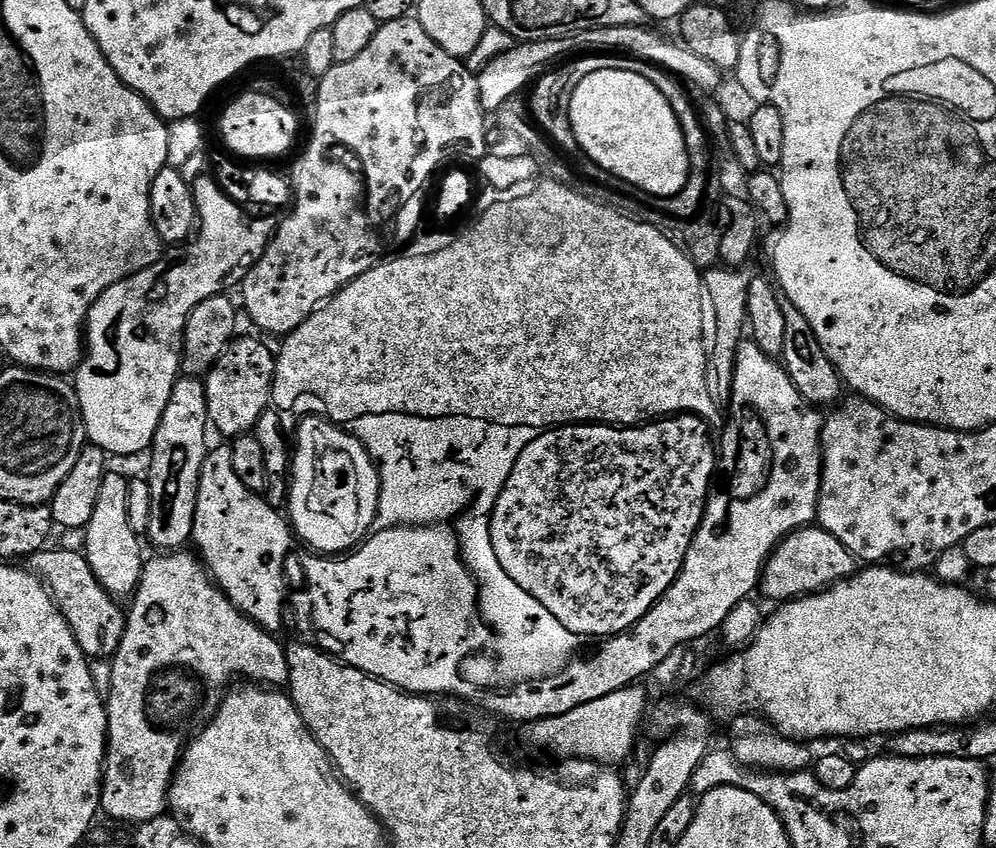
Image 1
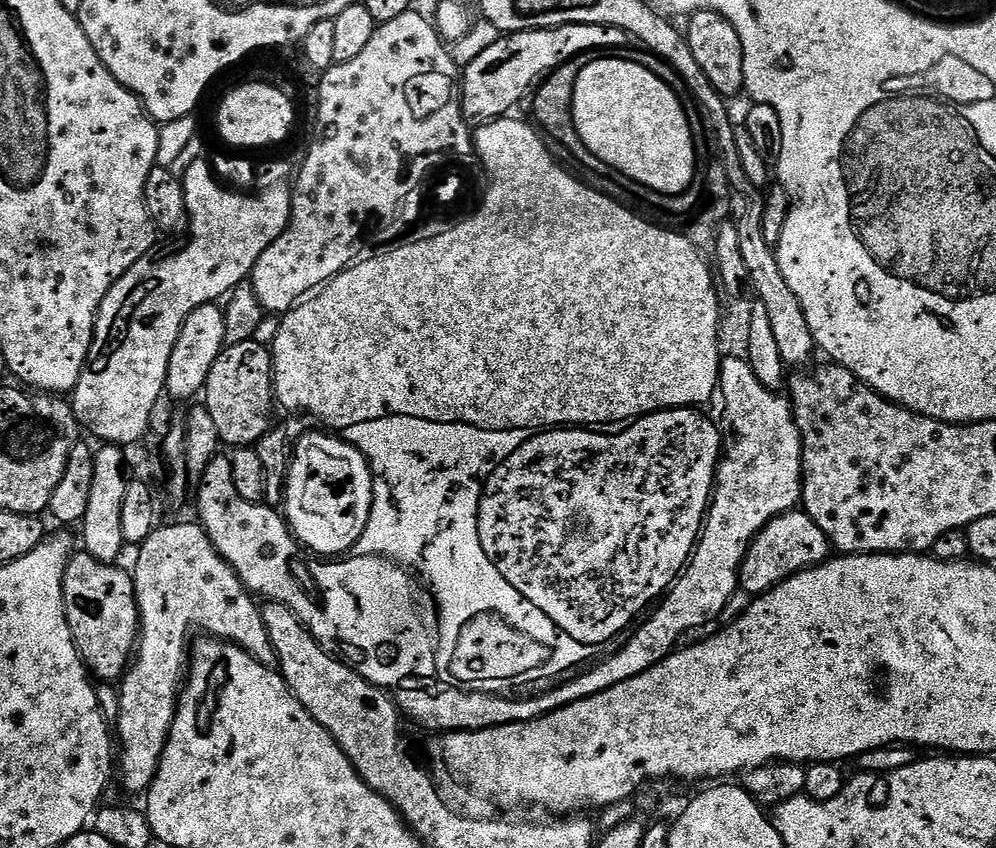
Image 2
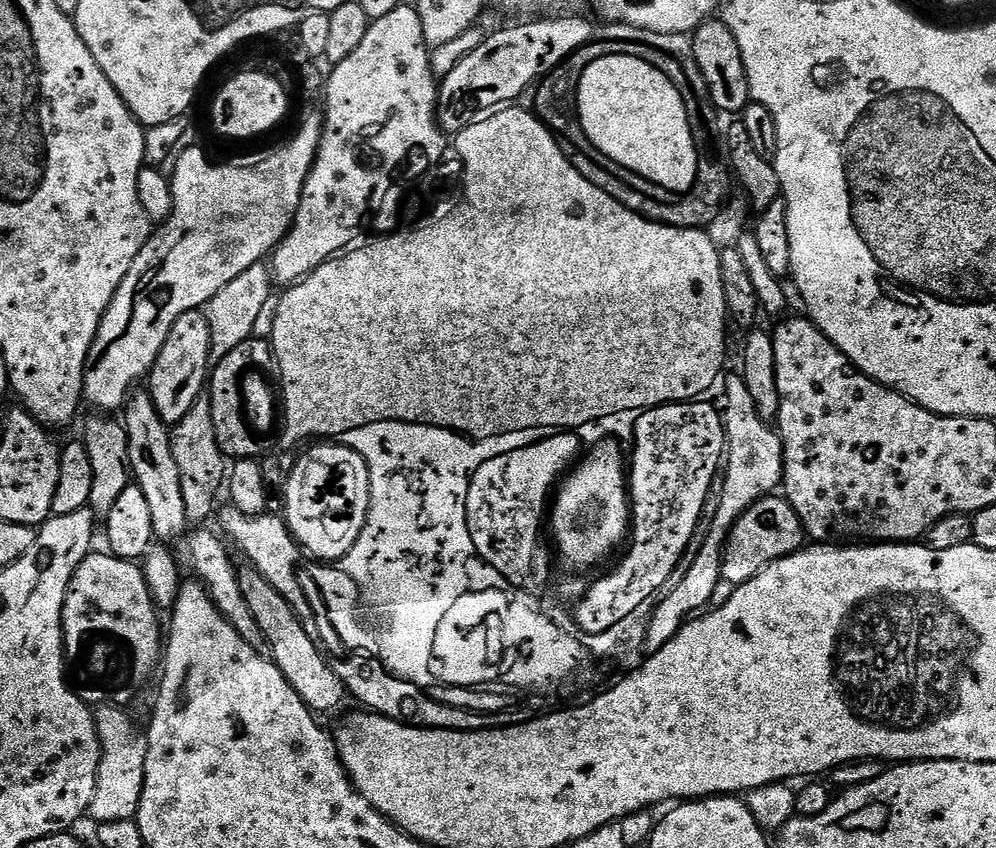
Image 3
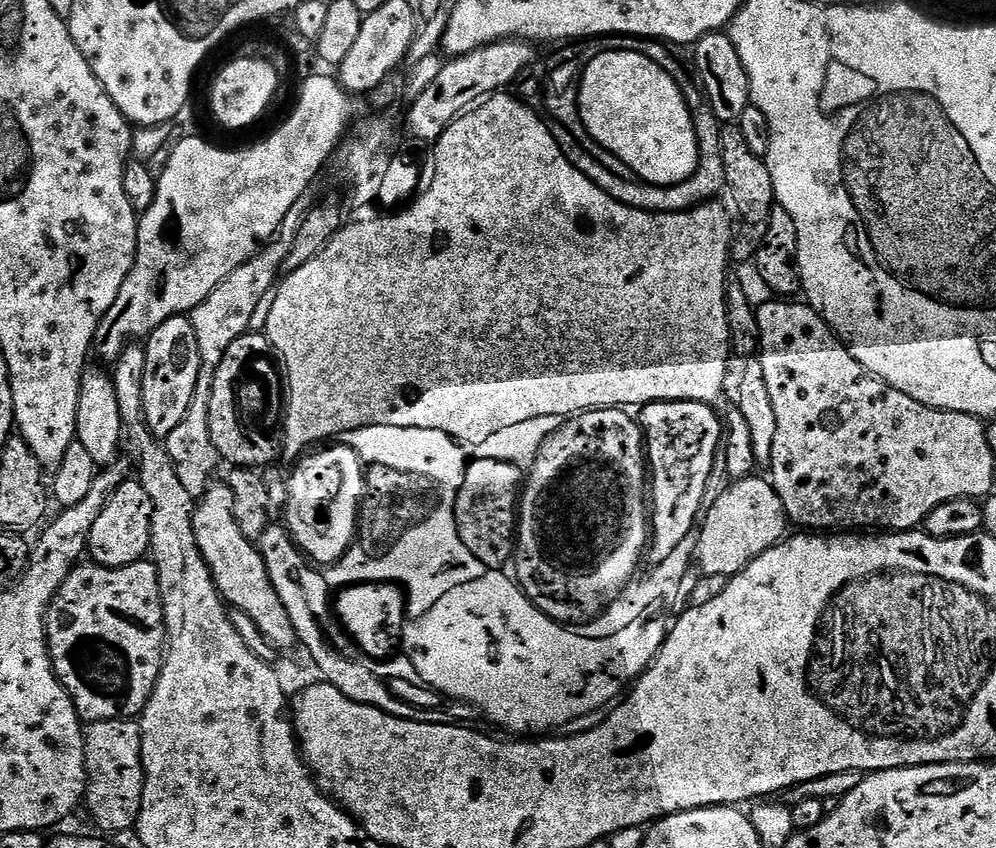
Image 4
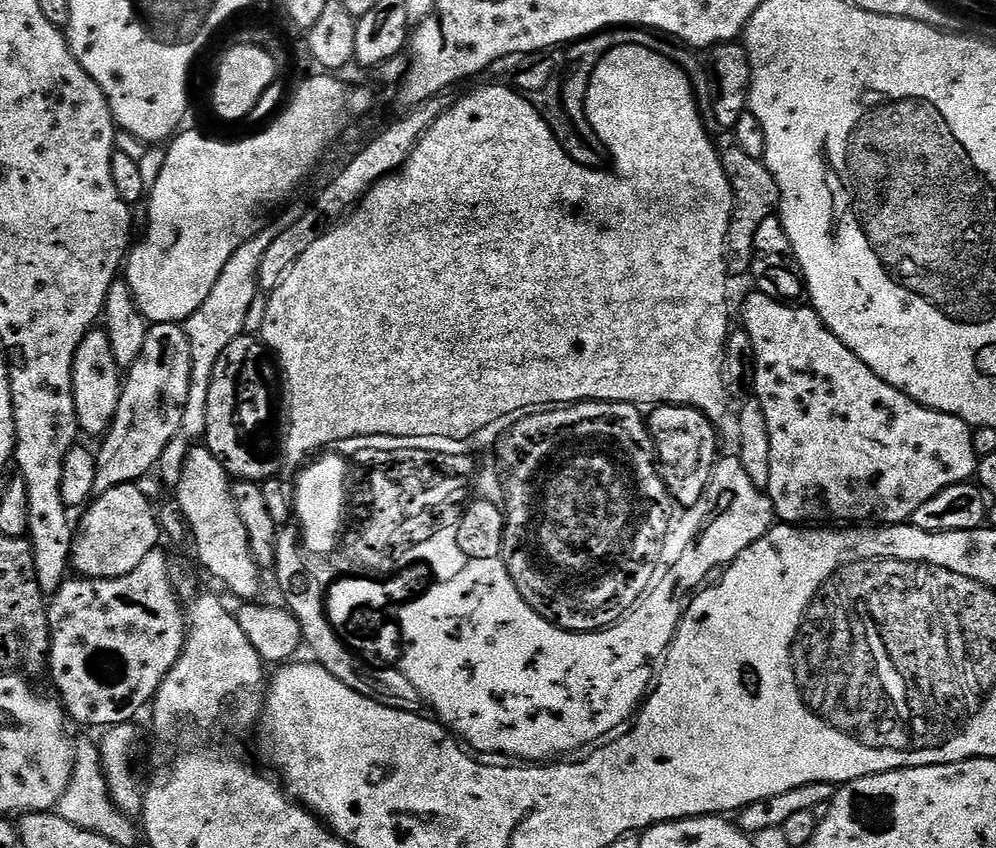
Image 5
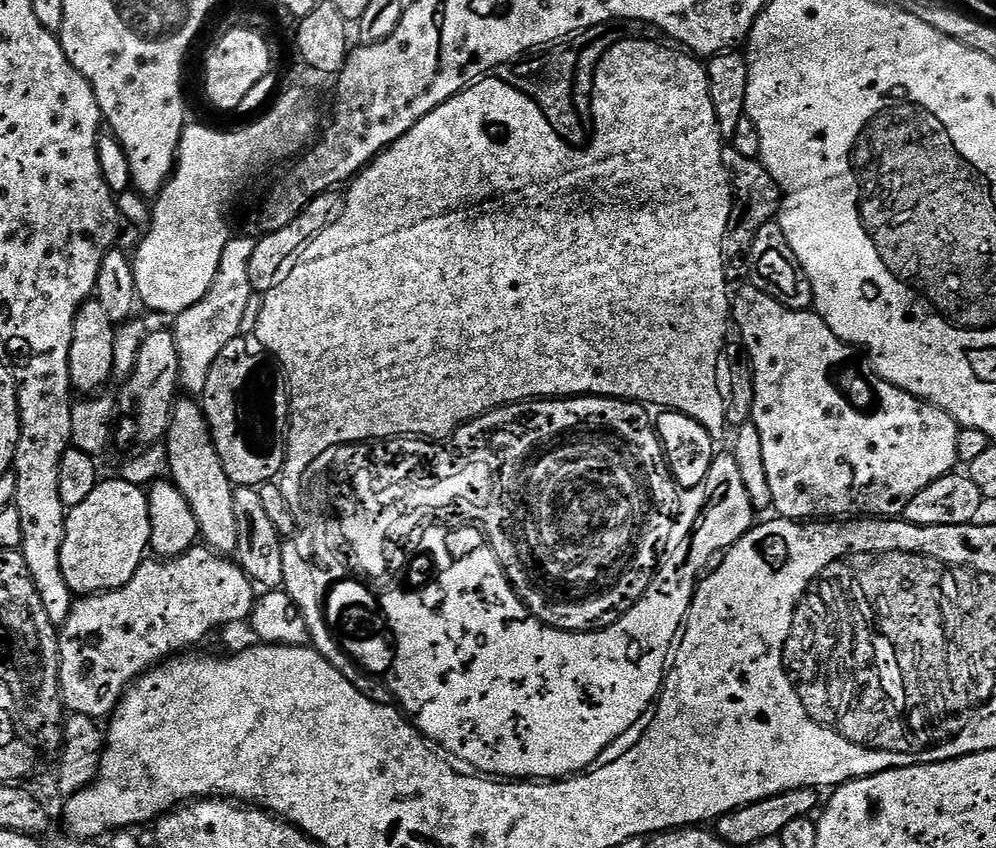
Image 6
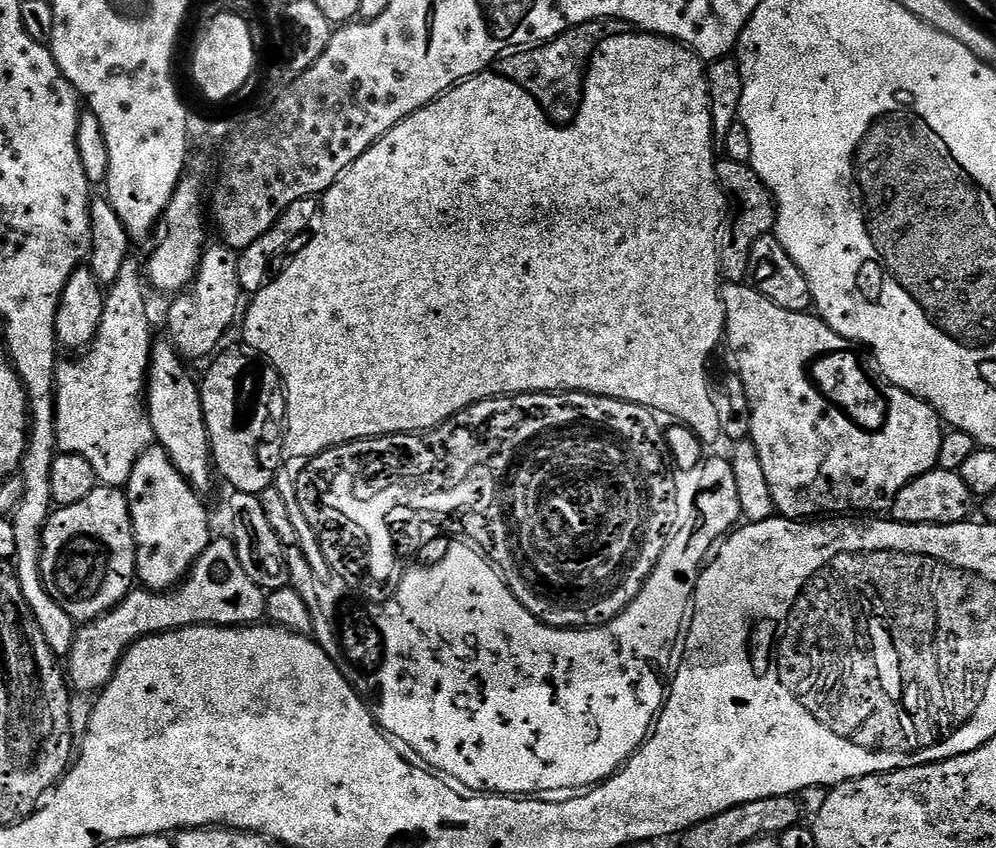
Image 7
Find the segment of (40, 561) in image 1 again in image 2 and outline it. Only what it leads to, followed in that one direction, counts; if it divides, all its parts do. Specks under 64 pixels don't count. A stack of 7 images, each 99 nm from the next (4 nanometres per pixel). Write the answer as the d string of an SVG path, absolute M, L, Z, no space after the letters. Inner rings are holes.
M80 550L69 560L64 575L64 609L72 641L84 659L84 667L100 682L116 682L123 677L140 639L140 611L133 573L116 567L120 566L104 564Z

